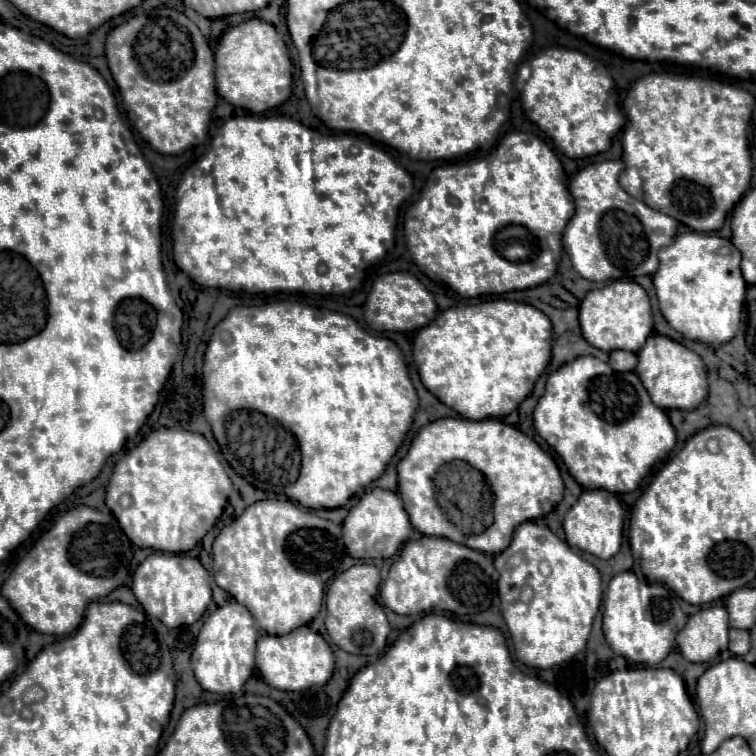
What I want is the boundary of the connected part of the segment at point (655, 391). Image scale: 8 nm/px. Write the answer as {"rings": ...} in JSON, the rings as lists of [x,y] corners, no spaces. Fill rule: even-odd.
{"rings":[[[652,334],[646,340],[646,348],[642,346],[642,350],[638,352],[636,372],[642,384],[646,386],[652,402],[664,410],[672,410],[672,408],[694,410],[708,396],[708,382],[706,382],[708,374],[702,358],[696,352],[682,346],[680,342],[670,340],[662,334]]]}

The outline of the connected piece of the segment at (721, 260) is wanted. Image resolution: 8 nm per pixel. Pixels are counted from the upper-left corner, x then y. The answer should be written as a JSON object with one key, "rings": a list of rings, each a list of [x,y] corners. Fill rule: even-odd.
{"rings":[[[684,232],[674,244],[658,252],[660,268],[654,274],[654,288],[666,322],[690,340],[708,344],[728,342],[740,324],[746,282],[740,272],[740,252],[718,234]]]}

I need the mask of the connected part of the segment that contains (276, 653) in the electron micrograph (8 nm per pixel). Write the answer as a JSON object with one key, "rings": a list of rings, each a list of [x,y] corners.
{"rings":[[[300,626],[286,636],[262,634],[256,644],[256,669],[272,688],[296,692],[326,684],[334,670],[334,654],[320,634],[312,632],[308,626]]]}

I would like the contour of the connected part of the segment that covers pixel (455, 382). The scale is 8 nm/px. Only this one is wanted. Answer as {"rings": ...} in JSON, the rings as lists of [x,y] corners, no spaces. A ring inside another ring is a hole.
{"rings":[[[486,300],[480,304],[452,306],[440,312],[434,322],[416,332],[414,362],[424,386],[446,406],[454,408],[468,420],[502,418],[518,408],[532,392],[534,382],[550,362],[552,324],[546,314],[530,304],[510,300]]]}

